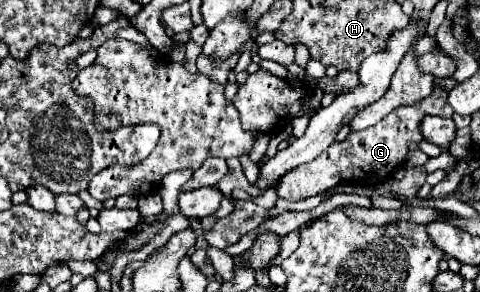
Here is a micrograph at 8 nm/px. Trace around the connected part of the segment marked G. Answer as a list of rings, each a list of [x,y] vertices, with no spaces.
[[[433,79],[433,83],[435,83],[435,91],[431,91],[427,99],[413,103],[413,107],[397,107],[395,111],[391,111],[391,115],[387,115],[377,125],[351,133],[343,143],[333,143],[331,147],[327,147],[327,151],[323,151],[323,155],[319,155],[315,161],[285,173],[285,177],[277,185],[277,195],[287,201],[301,201],[347,183],[367,185],[371,181],[371,185],[375,187],[383,185],[387,179],[391,179],[393,171],[397,171],[405,163],[409,145],[423,141],[423,135],[419,131],[419,123],[423,121],[423,117],[453,115],[451,105],[447,103],[447,91],[439,85],[441,79]]]

